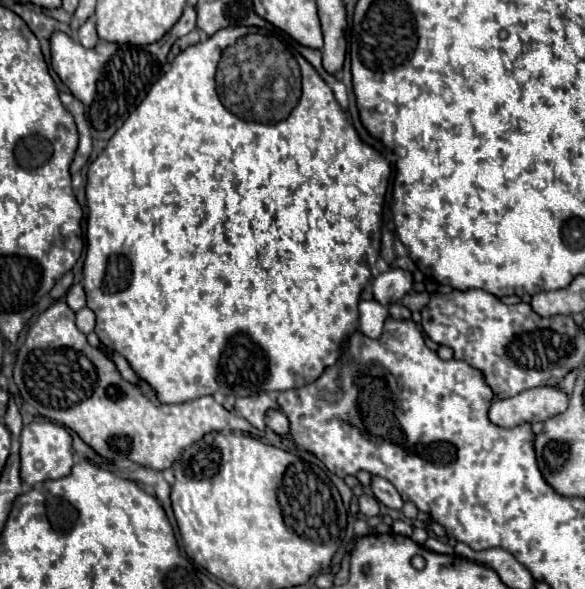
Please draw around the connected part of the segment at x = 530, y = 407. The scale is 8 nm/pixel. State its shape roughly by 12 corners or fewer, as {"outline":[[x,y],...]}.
{"outline":[[561,384],[539,386],[495,400],[497,426],[545,422],[565,412]]}

